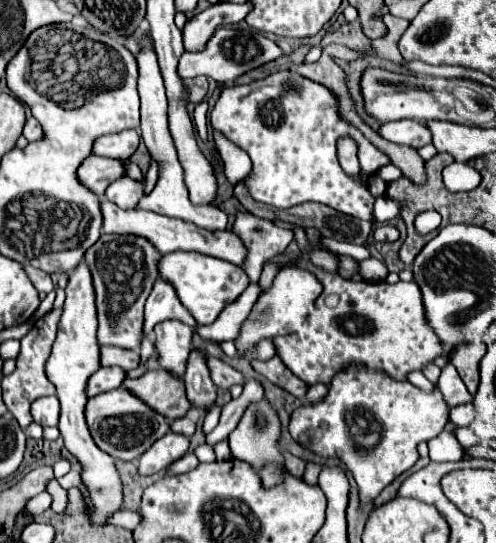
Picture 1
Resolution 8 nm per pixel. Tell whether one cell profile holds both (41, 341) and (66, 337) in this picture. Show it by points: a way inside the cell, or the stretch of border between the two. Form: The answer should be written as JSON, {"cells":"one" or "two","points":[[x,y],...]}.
{"cells":"two","points":[[56,395],[55,385],[45,374],[45,364],[51,355],[52,345],[56,340],[59,322],[63,313],[62,308]]}

